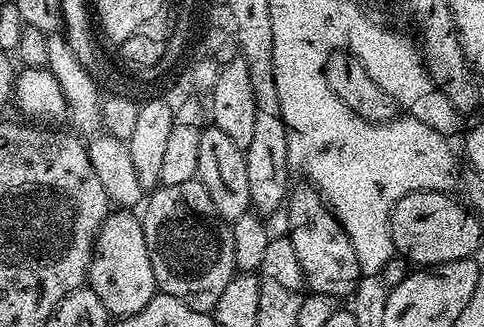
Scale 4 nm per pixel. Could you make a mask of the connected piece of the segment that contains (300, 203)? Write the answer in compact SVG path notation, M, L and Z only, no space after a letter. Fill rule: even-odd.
M302 183L290 190L285 202L289 236L293 251L297 253L297 263L301 265L306 288L312 293L324 293L336 299L347 299L359 287L361 274L357 263L357 251L349 243L349 235L341 227L331 208L310 183Z

